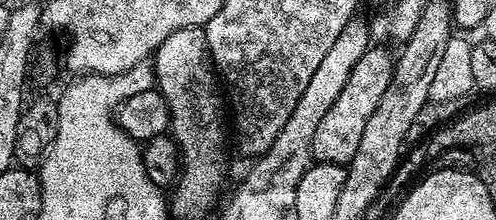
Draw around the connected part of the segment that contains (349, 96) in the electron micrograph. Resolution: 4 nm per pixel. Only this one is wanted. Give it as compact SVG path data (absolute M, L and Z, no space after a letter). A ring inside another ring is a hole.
M369 47L361 59L357 59L357 67L349 71L349 79L341 95L337 95L337 103L329 107L325 119L317 126L313 134L311 156L316 162L324 161L344 167L350 165L353 155L357 155L357 146L361 144L361 135L365 131L365 123L369 123L369 115L377 111L377 103L381 103L381 95L385 95L385 87L393 79L395 60L393 53L387 49Z

